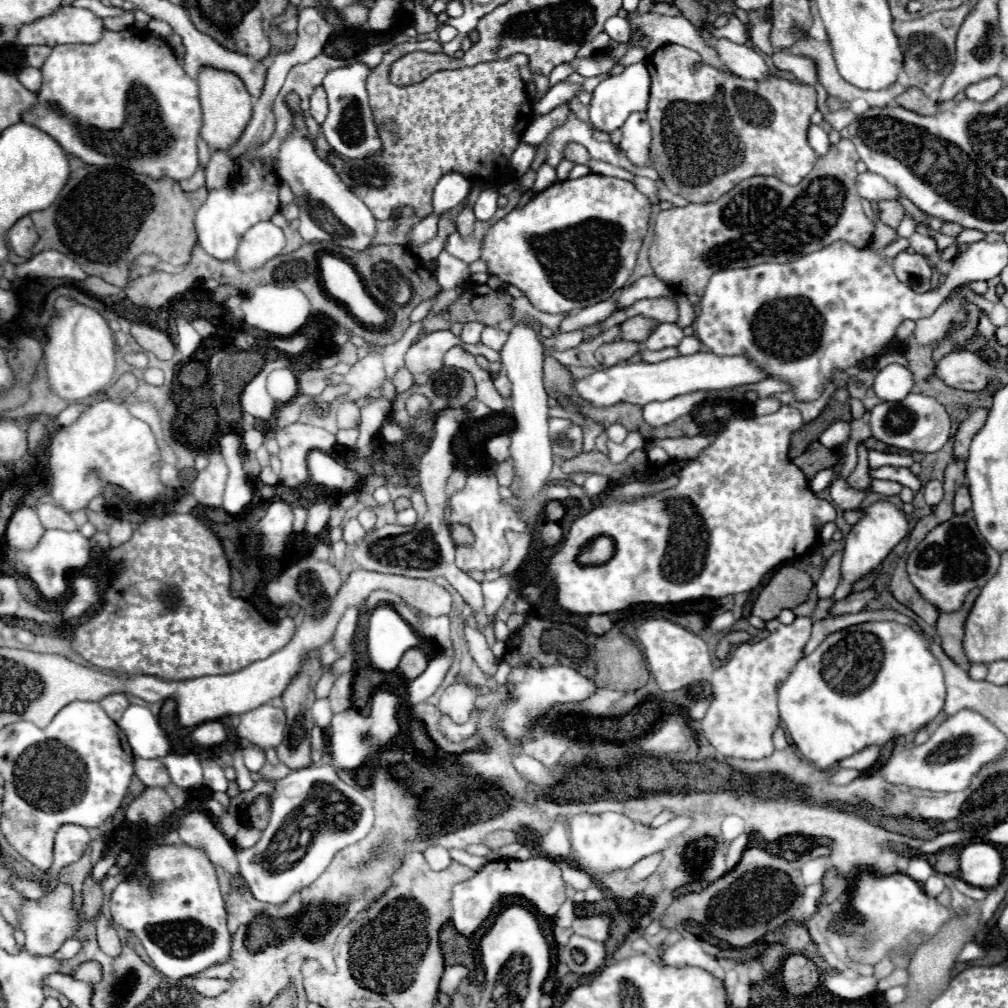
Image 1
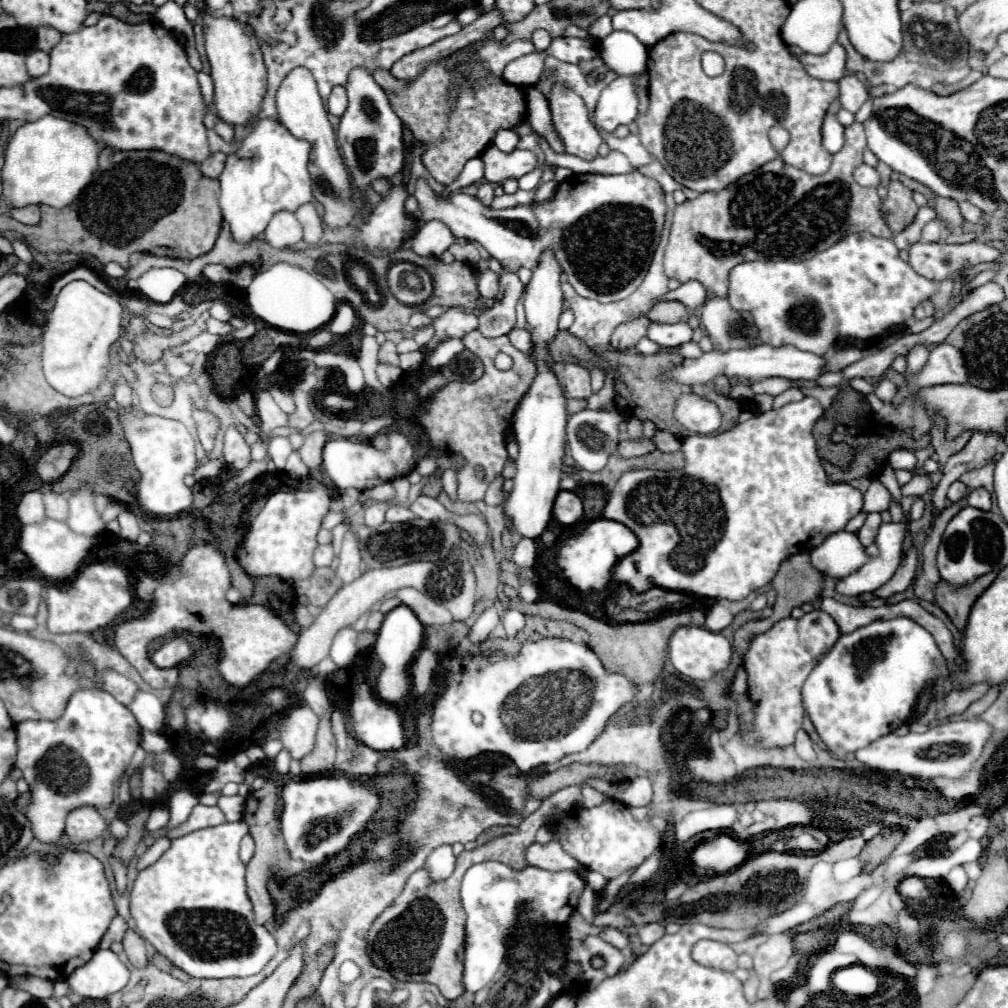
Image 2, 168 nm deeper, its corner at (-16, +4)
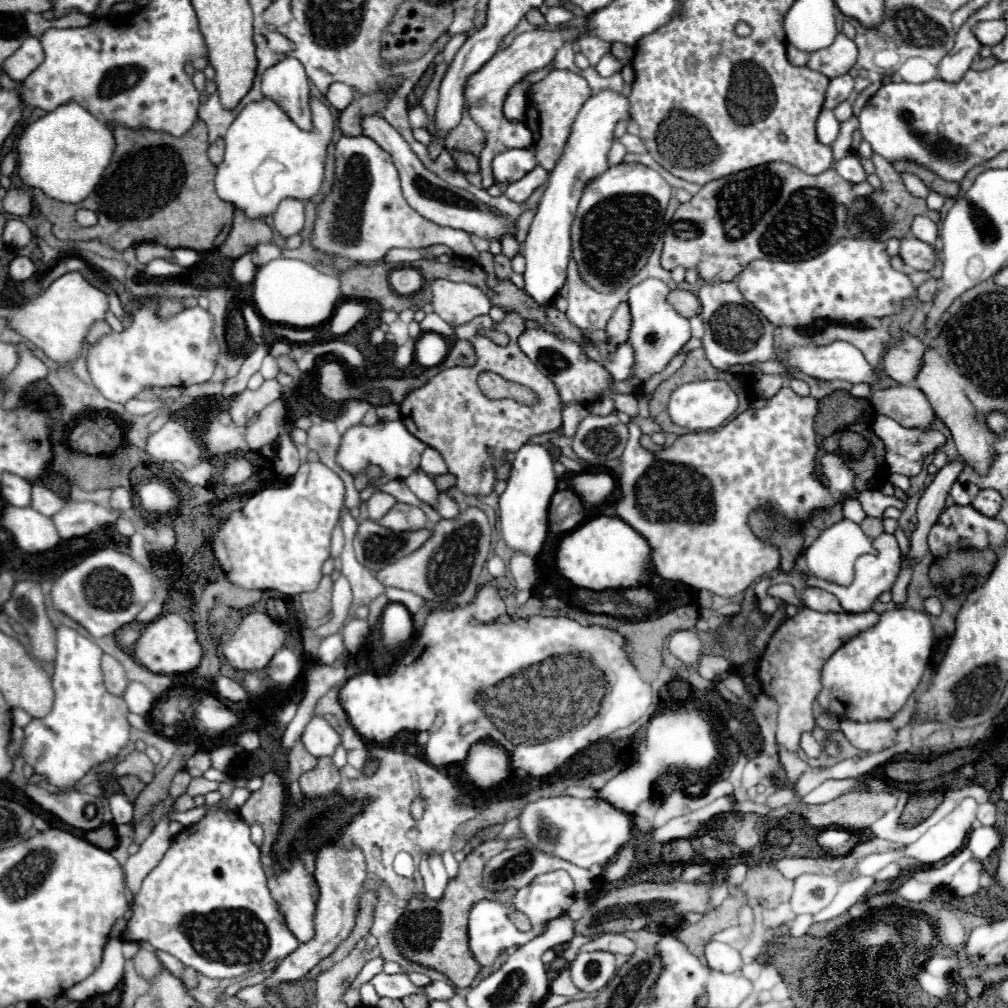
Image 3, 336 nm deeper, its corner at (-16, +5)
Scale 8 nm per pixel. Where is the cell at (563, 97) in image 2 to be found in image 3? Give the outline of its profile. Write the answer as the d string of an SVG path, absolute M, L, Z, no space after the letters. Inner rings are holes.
M552 69L542 81L534 83L528 91L528 107L526 107L526 127L532 131L534 137L534 153L538 159L538 165L542 165L546 171L552 171L564 145L570 135L570 127L580 111L580 107L590 99L592 91L584 77L572 71Z

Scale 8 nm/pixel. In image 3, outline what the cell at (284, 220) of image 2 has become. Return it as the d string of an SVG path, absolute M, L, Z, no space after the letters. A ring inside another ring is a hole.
M284 199L272 215L272 225L282 233L282 237L296 235L304 225L304 201Z

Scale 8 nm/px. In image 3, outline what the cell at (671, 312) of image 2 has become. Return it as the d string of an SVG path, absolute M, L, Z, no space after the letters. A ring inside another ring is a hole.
M674 289L668 295L668 301L676 307L676 311L684 317L694 317L700 315L700 301L694 293L686 291L686 289Z

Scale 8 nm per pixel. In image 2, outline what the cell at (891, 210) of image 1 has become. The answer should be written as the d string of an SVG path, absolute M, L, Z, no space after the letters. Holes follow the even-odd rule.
M890 182L888 186L888 196L882 202L882 214L890 226L890 230L902 232L916 216L918 206L912 200L912 192L900 184L900 182Z

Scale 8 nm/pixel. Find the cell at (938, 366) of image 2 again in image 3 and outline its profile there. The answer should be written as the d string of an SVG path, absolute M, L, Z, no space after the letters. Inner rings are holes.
M892 323L888 331L890 341L886 343L886 351L882 355L882 371L896 383L908 385L916 379L916 373L922 367L922 355L926 347L920 339L916 339L916 335L900 329L896 323Z

